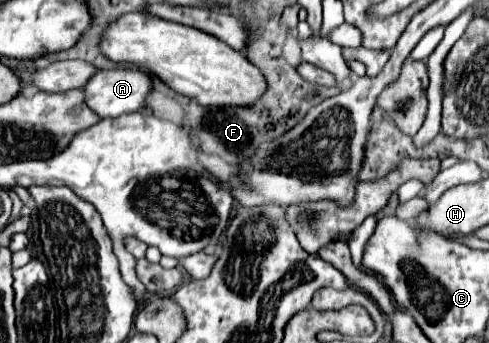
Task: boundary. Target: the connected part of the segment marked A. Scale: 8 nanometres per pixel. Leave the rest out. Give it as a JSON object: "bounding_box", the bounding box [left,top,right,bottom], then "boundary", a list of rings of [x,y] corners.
{"bounding_box":[85,67,153,117],"boundary":[[[137,67],[103,69],[103,71],[97,71],[93,79],[89,79],[89,85],[85,85],[85,101],[101,117],[119,117],[119,115],[143,109],[147,105],[147,97],[151,95],[151,91],[153,91],[151,75]]]}

